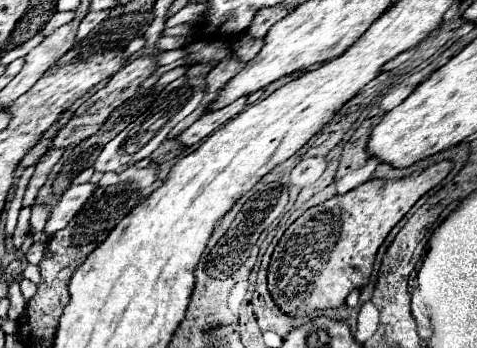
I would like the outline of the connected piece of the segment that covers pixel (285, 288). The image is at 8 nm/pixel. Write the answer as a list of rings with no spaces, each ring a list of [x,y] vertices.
[[[439,161],[415,177],[409,175],[395,181],[371,179],[307,209],[283,233],[271,255],[269,293],[279,309],[289,315],[309,315],[311,311],[339,307],[351,289],[367,285],[375,253],[387,233],[421,195],[447,177],[451,167],[453,161]]]

